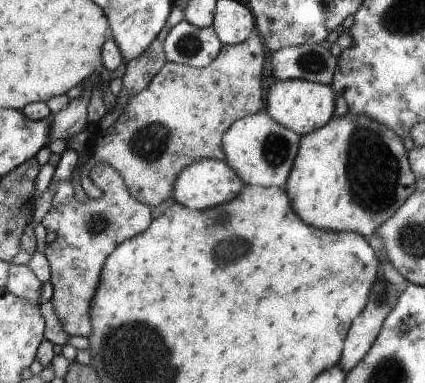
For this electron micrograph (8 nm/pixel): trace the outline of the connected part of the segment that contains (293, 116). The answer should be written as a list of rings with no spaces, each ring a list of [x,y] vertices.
[[[301,79],[277,80],[267,93],[267,113],[279,122],[279,125],[294,130],[300,136],[322,128],[334,117],[337,107],[337,94],[329,85]]]

